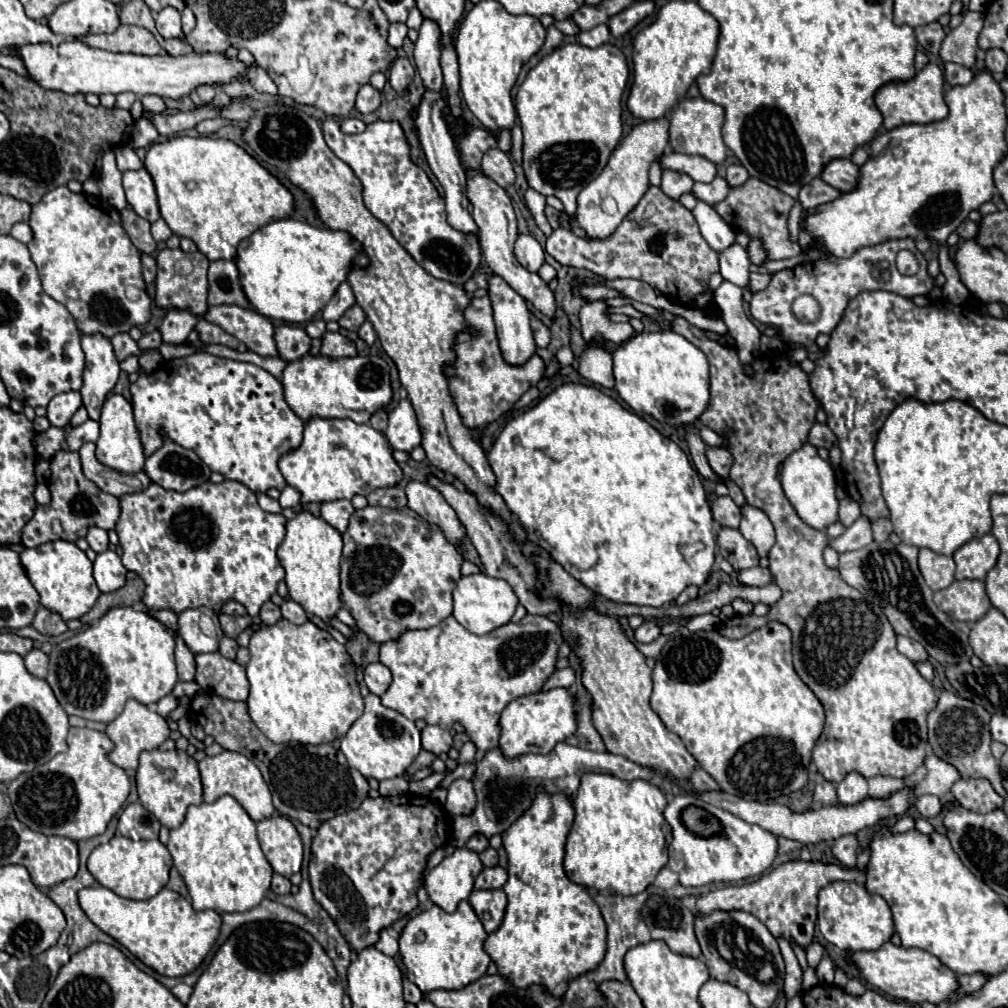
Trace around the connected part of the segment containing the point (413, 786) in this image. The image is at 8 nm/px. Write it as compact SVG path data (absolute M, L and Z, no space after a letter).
M446 771L434 773L423 780L410 780L409 791L418 796L428 796L430 792L441 782L446 776Z

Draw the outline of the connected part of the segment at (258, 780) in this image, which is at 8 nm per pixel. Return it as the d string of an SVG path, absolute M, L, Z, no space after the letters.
M222 751L220 755L214 755L214 757L204 757L200 763L198 763L198 769L200 769L200 777L202 777L202 787L204 787L204 801L206 803L212 803L216 801L218 797L222 795L232 795L244 809L246 813L254 819L254 821L260 821L260 819L266 819L272 815L274 811L274 805L272 805L272 795L270 795L270 789L268 785L264 783L262 779L262 773L260 769L244 755L240 753L234 753L234 751Z

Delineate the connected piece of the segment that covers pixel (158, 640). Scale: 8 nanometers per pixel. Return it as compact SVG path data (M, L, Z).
M114 607L102 619L58 643L50 653L46 683L68 715L110 723L128 699L154 705L176 685L174 635L146 611Z

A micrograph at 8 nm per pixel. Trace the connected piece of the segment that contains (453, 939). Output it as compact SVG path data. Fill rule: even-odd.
M460 901L454 913L446 913L438 905L434 905L412 917L400 933L398 943L402 963L406 967L406 977L414 985L418 985L422 993L430 993L436 989L462 989L480 979L488 969L490 957L484 951L486 937L488 935L468 901ZM418 933L426 935L424 941L416 941Z

